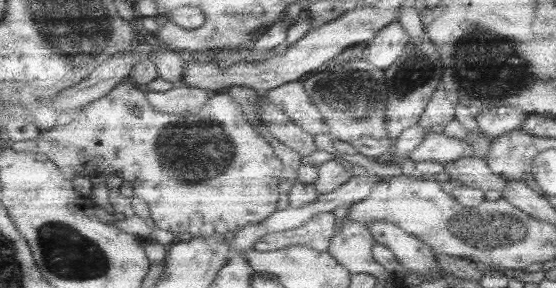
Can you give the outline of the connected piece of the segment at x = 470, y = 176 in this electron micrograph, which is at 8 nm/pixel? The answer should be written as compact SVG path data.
M469 157L453 163L445 164L445 172L449 180L459 181L466 187L482 190L483 192L495 190L505 191L506 180L489 169L485 159Z

